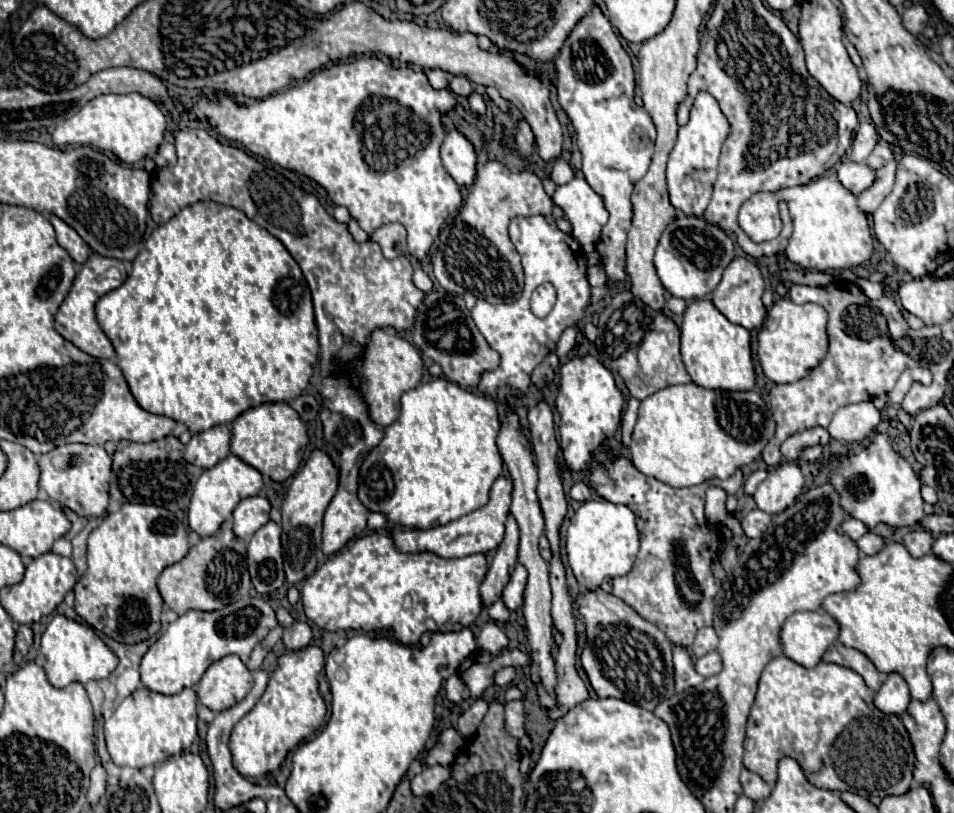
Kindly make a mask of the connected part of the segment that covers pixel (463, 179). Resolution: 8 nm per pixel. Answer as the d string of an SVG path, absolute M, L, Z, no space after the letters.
M451 128L445 134L445 140L441 144L441 160L445 170L453 176L457 184L461 186L473 184L477 156L473 144L457 128Z

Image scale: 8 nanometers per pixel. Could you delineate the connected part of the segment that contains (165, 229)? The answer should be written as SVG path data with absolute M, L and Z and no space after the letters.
M211 200L185 206L169 222L157 226L151 232L151 236L145 242L145 248L133 260L133 270L127 276L127 280L119 288L103 294L97 300L95 318L101 330L111 340L115 348L117 366L123 370L123 376L139 406L147 412L169 416L175 422L183 422L191 432L203 432L217 424L231 424L247 408L259 406L263 402L293 402L309 384L319 354L311 292L301 274L299 264L293 260L293 256L287 252L287 248L281 244L279 238L271 236L265 228L249 220L241 210Z

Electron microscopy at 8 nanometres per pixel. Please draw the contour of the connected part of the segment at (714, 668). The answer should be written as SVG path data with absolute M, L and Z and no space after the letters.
M709 652L707 656L701 656L697 658L695 662L695 670L701 674L701 676L713 676L713 674L719 674L723 668L721 664L721 656L717 652Z

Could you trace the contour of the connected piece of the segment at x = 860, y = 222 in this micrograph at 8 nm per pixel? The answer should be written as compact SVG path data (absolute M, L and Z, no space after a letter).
M821 176L809 184L785 188L779 192L787 202L793 234L787 246L787 258L807 270L845 270L863 264L873 252L873 238L867 216L857 208L857 198L843 188L839 180Z

